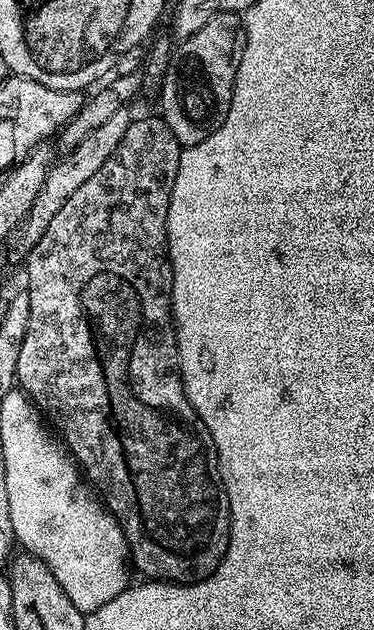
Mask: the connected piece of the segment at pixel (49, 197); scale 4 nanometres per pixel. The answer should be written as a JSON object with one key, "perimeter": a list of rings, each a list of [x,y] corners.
{"perimeter":[[[121,108],[98,129],[93,129],[85,139],[76,144],[74,149],[64,154],[65,157],[61,161],[57,162],[56,160],[50,166],[49,173],[41,186],[40,195],[35,199],[35,205],[29,210],[29,214],[26,215],[25,222],[21,226],[21,234],[23,233],[23,237],[27,241],[26,244],[32,245],[37,242],[46,231],[47,225],[51,223],[51,219],[62,208],[63,201],[67,197],[71,197],[71,194],[75,193],[80,185],[83,185],[108,161],[111,153],[118,147],[119,141],[122,140],[124,133],[132,123],[132,116],[128,115],[128,112],[126,108]]]}

